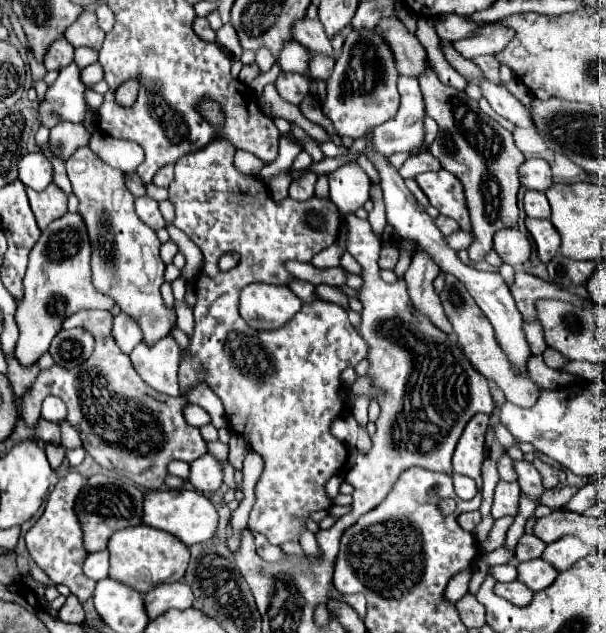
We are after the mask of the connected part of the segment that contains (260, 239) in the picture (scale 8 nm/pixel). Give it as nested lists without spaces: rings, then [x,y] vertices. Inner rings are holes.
[[[225,140],[211,142],[205,150],[199,150],[197,154],[187,154],[185,158],[177,160],[177,164],[175,164],[175,178],[173,178],[171,186],[169,186],[169,200],[171,200],[173,206],[175,206],[175,220],[173,220],[173,224],[175,224],[179,230],[183,230],[183,232],[185,232],[185,234],[187,234],[187,236],[201,248],[201,252],[203,252],[203,256],[205,256],[205,266],[203,266],[203,270],[201,270],[201,274],[199,274],[199,278],[197,278],[197,286],[195,286],[195,294],[197,294],[197,304],[195,304],[195,310],[193,310],[193,314],[195,314],[195,328],[193,328],[193,334],[191,334],[191,338],[189,338],[189,352],[181,350],[181,362],[179,362],[179,390],[181,390],[181,394],[185,394],[187,390],[195,388],[195,374],[201,374],[199,380],[205,382],[205,384],[207,384],[207,386],[221,398],[223,408],[225,408],[225,418],[227,418],[227,422],[229,422],[229,426],[231,426],[231,432],[235,432],[235,434],[239,434],[239,436],[245,436],[247,442],[249,442],[249,448],[251,448],[253,452],[257,452],[257,454],[263,458],[265,468],[263,468],[263,474],[261,474],[261,478],[259,478],[259,482],[257,482],[257,486],[255,486],[257,502],[255,502],[255,506],[253,506],[253,510],[251,510],[251,516],[249,516],[249,528],[253,528],[253,530],[265,534],[267,540],[269,540],[271,544],[281,546],[283,542],[289,542],[289,540],[297,540],[297,538],[299,538],[299,532],[305,528],[303,522],[301,522],[301,518],[309,516],[309,512],[313,512],[313,510],[327,510],[327,508],[331,506],[331,502],[333,502],[333,500],[327,496],[327,492],[325,492],[325,482],[327,482],[333,474],[337,474],[337,472],[341,470],[341,466],[345,464],[345,460],[347,460],[347,448],[345,448],[345,444],[339,442],[337,438],[333,438],[331,432],[329,432],[331,422],[333,422],[337,416],[341,416],[343,410],[345,410],[343,400],[339,398],[339,388],[341,388],[339,374],[341,374],[345,368],[349,368],[349,366],[357,366],[357,364],[365,358],[365,342],[361,342],[361,336],[357,334],[357,330],[353,330],[353,326],[351,326],[351,322],[349,322],[345,310],[343,310],[341,306],[333,304],[333,302],[311,302],[311,304],[303,304],[303,310],[299,310],[299,312],[295,314],[293,320],[289,320],[289,322],[287,322],[285,326],[281,326],[279,330],[269,332],[269,336],[255,336],[257,330],[249,328],[241,316],[235,316],[235,310],[237,310],[237,306],[239,306],[239,292],[241,292],[243,286],[247,286],[247,284],[251,284],[251,282],[267,282],[267,284],[283,284],[283,286],[285,286],[285,284],[293,278],[293,276],[285,270],[285,266],[283,266],[287,260],[309,262],[317,252],[329,248],[329,246],[335,242],[335,238],[337,238],[337,228],[339,228],[339,216],[337,216],[339,210],[337,210],[337,206],[335,206],[331,200],[319,200],[319,198],[311,198],[311,200],[307,200],[307,202],[295,202],[295,200],[291,200],[291,198],[285,198],[283,202],[273,202],[271,196],[269,196],[269,192],[267,192],[267,188],[265,188],[265,184],[263,184],[259,178],[255,178],[255,176],[247,176],[247,174],[241,174],[241,172],[235,170],[235,166],[233,166],[233,154],[235,154],[235,150],[233,150],[233,146],[229,146],[229,142],[225,142]],[[311,212],[321,216],[321,220],[323,220],[323,226],[321,226],[321,228],[311,228],[311,226],[307,224],[305,218],[307,218],[307,214],[311,214]],[[225,252],[239,252],[239,254],[241,254],[241,262],[239,262],[239,266],[231,268],[229,272],[221,272],[221,270],[217,268],[217,260],[219,260],[219,256],[225,254]]]

